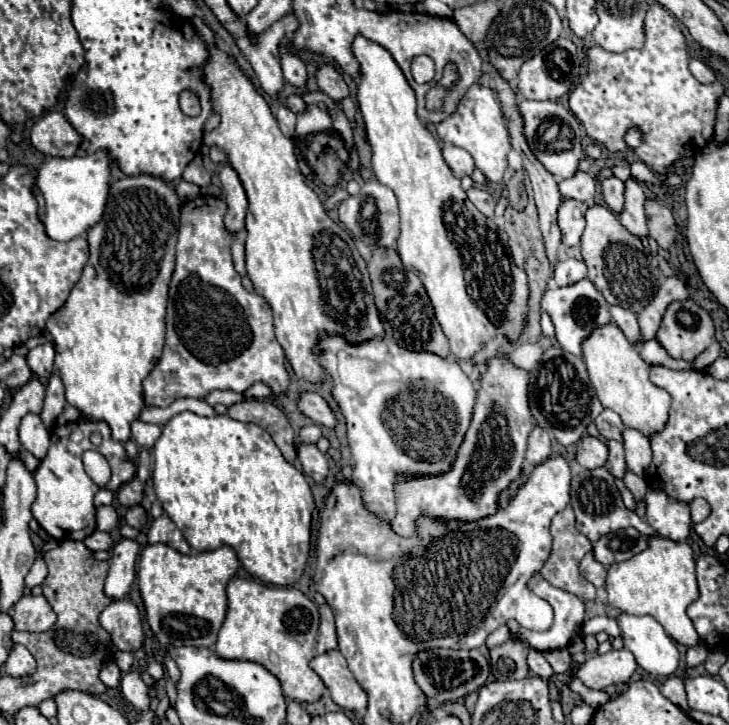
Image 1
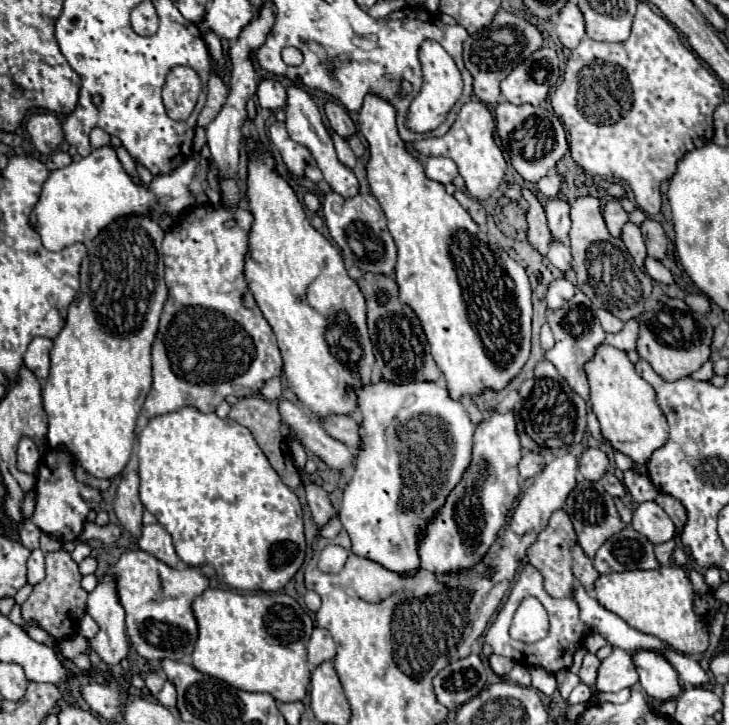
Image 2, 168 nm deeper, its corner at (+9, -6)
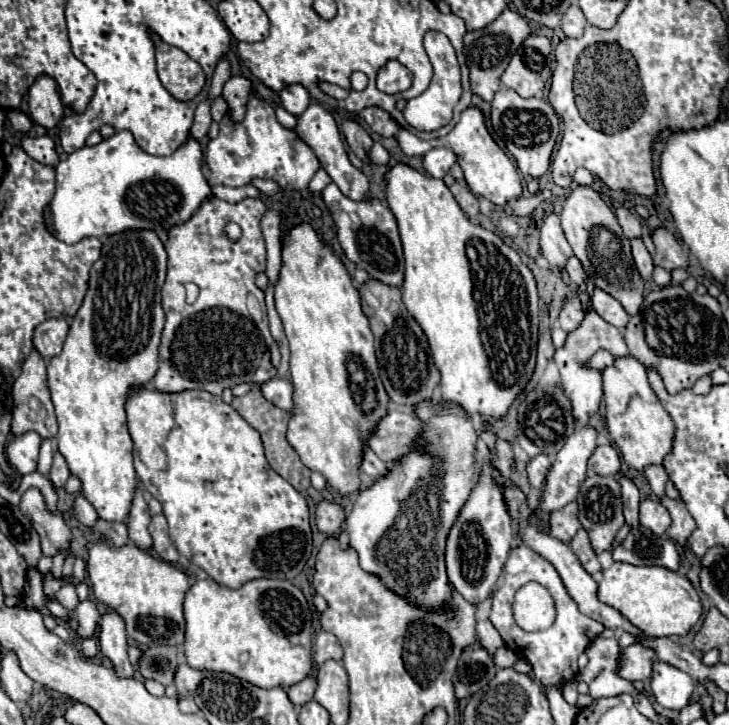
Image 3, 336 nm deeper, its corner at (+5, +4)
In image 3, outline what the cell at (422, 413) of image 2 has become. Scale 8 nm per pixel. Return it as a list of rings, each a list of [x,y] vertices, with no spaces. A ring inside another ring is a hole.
[[[424,401],[416,415],[426,421],[422,439],[428,443],[428,451],[410,451],[386,477],[362,489],[346,517],[346,531],[366,573],[374,573],[410,605],[434,611],[446,609],[452,597],[444,565],[446,537],[476,485],[476,431],[458,405],[434,407]],[[436,409],[438,415],[434,415]]]

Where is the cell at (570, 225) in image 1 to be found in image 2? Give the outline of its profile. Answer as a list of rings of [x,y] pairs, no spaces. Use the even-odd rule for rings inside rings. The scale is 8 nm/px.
[[[554,239],[554,241],[550,243],[550,251],[548,251],[546,257],[548,257],[550,263],[554,263],[562,273],[572,267],[572,255],[570,255],[570,245],[568,245],[568,241],[558,243],[558,241]]]

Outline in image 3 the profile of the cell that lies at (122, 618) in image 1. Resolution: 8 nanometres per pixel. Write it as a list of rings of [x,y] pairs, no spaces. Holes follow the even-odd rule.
[[[82,601],[78,607],[76,607],[76,617],[78,617],[78,629],[76,629],[76,633],[82,637],[82,639],[86,639],[86,637],[92,637],[92,633],[94,633],[94,625],[96,625],[96,621],[100,619],[100,615],[98,615],[98,609],[96,609],[96,603],[94,601]]]

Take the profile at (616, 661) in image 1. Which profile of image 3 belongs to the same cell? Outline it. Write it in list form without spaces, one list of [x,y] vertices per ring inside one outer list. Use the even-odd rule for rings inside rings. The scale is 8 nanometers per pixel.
[[[640,643],[626,647],[620,659],[620,677],[626,677],[628,681],[648,681],[654,661],[658,661],[658,657],[650,647]]]

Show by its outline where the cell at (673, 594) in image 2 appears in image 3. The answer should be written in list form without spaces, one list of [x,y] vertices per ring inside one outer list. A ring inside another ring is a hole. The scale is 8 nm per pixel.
[[[612,563],[602,573],[604,573],[604,577],[598,583],[598,599],[602,603],[614,607],[616,611],[620,611],[634,627],[638,627],[648,637],[676,637],[676,635],[682,637],[698,623],[698,619],[702,615],[702,605],[700,605],[700,597],[698,597],[696,589],[680,573],[674,573],[664,567],[656,567],[656,565],[654,567],[636,567],[630,563]]]

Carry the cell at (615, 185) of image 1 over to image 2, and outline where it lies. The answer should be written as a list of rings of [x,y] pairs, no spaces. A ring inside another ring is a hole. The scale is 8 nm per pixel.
[[[608,199],[608,203],[606,203],[602,215],[604,215],[604,221],[606,221],[606,227],[608,227],[610,235],[618,237],[622,225],[628,221],[628,215],[626,215],[626,211],[622,209],[622,205],[620,205],[616,199]]]

